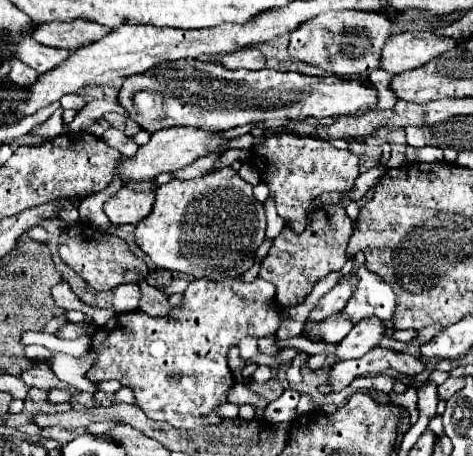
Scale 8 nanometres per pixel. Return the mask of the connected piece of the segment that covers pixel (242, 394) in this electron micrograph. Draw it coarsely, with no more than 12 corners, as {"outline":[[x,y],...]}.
{"outline":[[234,384],[228,400],[236,404],[254,404],[258,408],[256,418],[262,418],[268,402],[244,384]]}

